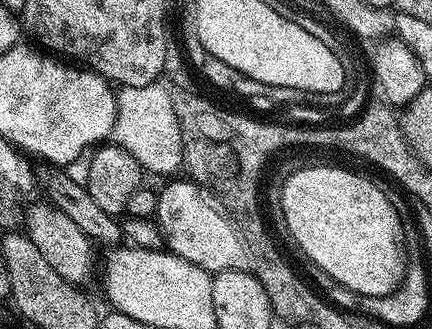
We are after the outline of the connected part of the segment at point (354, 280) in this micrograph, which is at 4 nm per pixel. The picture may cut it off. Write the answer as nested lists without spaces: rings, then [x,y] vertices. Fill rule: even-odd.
[[[304,166],[288,179],[283,179],[278,190],[280,210],[288,225],[288,234],[300,245],[307,261],[318,264],[338,284],[366,296],[392,294],[403,280],[405,248],[400,227],[401,211],[371,182],[352,170],[340,166]]]

